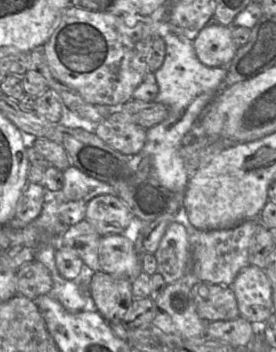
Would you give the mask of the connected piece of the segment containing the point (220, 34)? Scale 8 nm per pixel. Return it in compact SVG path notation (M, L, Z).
M215 22L199 32L193 47L199 61L207 67L227 67L237 50L230 27Z

